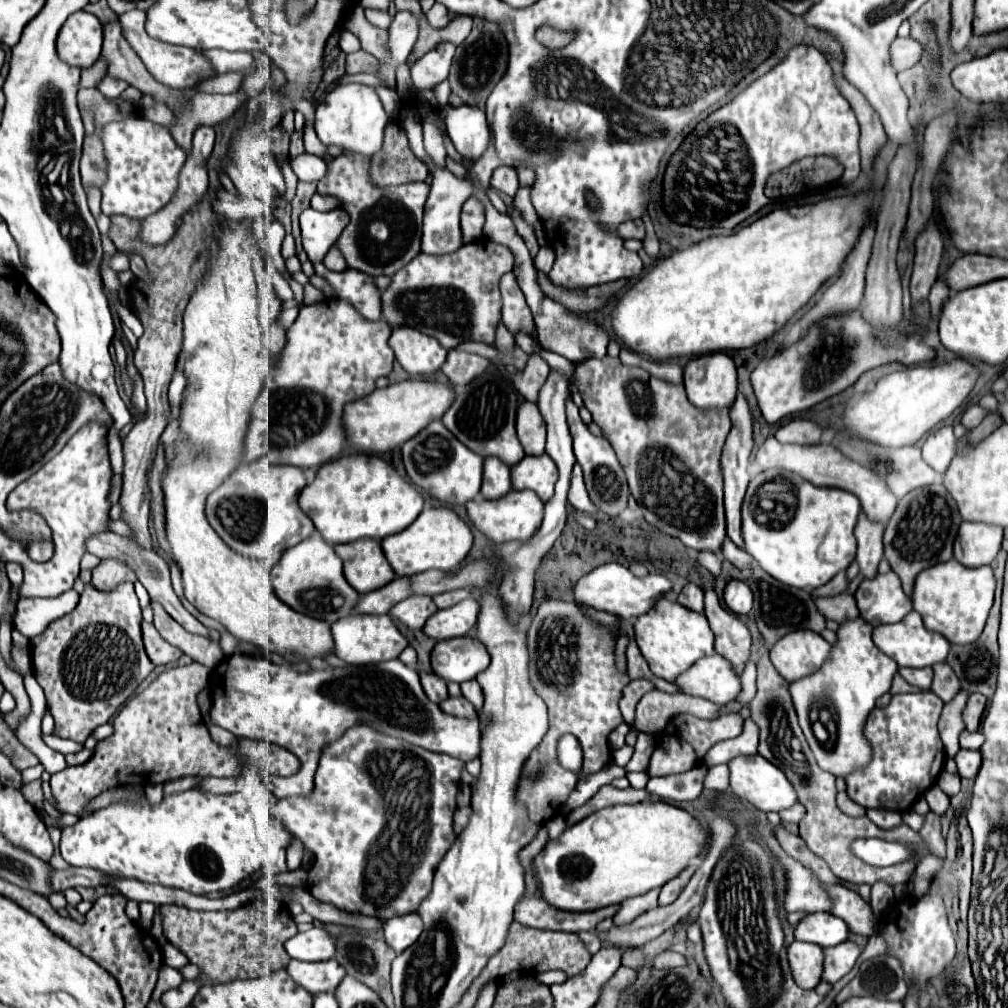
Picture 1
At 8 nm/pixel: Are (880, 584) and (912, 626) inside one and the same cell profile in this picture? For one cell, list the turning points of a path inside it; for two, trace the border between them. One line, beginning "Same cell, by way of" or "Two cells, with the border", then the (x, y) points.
Two cells, with the border (874, 628), (879, 627), (879, 625), (898, 623), (899, 621), (901, 621), (901, 619), (904, 619), (913, 610)

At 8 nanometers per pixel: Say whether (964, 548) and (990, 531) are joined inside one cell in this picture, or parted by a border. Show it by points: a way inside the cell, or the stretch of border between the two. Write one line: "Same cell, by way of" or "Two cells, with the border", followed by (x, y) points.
Same cell, by way of (977, 541)

